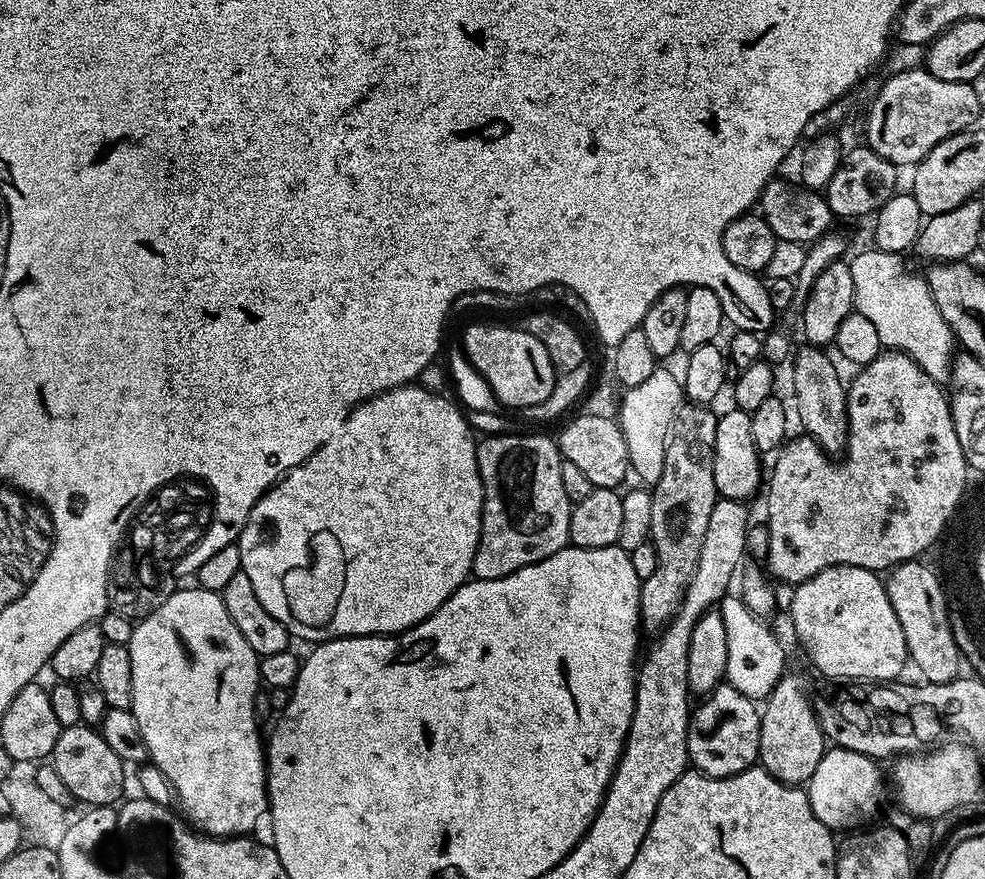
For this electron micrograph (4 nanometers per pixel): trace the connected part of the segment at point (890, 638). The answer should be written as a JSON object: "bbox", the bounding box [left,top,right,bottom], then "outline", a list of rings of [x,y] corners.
{"bbox":[791,566,909,682],"outline":[[[830,566],[791,589],[792,628],[801,646],[808,651],[813,666],[822,675],[833,676],[836,682],[892,682],[899,677],[896,675],[903,670],[904,664],[909,663],[902,622],[898,622],[898,614],[894,614],[894,606],[890,606],[885,581],[876,576],[879,575],[870,568]]]}

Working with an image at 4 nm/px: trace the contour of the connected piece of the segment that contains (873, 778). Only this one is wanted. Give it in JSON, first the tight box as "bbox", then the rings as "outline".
{"bbox":[806,747,884,830],"outline":[[[829,747],[806,782],[808,801],[816,817],[833,830],[856,830],[872,822],[867,820],[875,818],[884,800],[884,780],[880,777],[880,767],[870,756],[845,748]]]}

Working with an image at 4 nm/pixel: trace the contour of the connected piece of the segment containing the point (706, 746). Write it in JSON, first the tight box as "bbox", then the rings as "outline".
{"bbox":[688,682,760,776],"outline":[[[727,682],[717,684],[713,692],[699,701],[700,704],[691,709],[688,718],[688,758],[689,761],[705,776],[733,776],[746,771],[757,763],[760,755],[760,714],[757,701],[743,696],[739,690]]]}

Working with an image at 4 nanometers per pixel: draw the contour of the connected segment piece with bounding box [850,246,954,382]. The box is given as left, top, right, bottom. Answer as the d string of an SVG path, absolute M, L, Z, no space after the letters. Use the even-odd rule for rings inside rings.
M868 246L865 252L860 252L850 260L850 274L854 277L854 311L862 314L862 318L870 318L874 330L878 333L881 345L888 350L903 350L911 356L930 378L938 382L949 379L954 359L954 337L950 326L946 326L946 318L938 310L934 302L934 294L930 294L928 281L923 275L915 276L908 272L904 265L905 257L898 252L883 252L875 246Z

